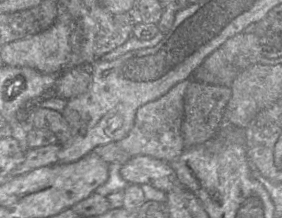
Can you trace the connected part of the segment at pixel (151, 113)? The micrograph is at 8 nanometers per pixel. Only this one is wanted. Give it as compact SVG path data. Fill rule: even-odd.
M191 80L177 83L159 99L138 108L132 129L127 136L116 142L117 146L130 157L144 155L168 163L179 157L185 150L181 125L184 117L184 96Z

